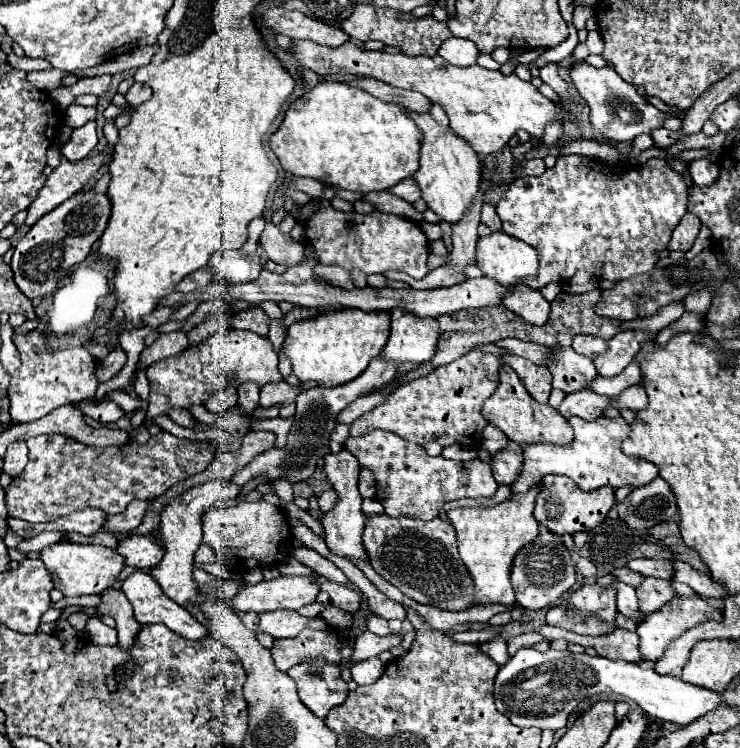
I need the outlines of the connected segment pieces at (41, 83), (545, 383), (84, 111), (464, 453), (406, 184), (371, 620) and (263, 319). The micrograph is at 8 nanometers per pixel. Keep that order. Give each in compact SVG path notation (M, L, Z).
M48 69L48 71L34 71L34 73L28 73L28 83L34 87L34 89L40 89L44 93L50 93L54 91L58 85L56 83L62 83L62 77L66 77L69 73L64 71L58 71L58 69Z
M502 355L500 357L502 363L510 365L520 381L524 383L524 387L528 389L528 393L538 401L538 403L546 403L548 397L550 397L550 391L552 391L552 375L550 371L546 371L546 367L542 365L534 365L532 361L524 359L524 357L518 357L518 355Z
M72 105L70 107L70 123L74 127L82 127L86 121L96 119L96 107L84 107L80 105Z
M450 445L442 451L442 457L454 459L454 461L472 461L472 459L478 457L478 449L462 447L462 445Z
M408 177L408 179L404 179L402 183L394 185L390 191L392 191L394 195L402 197L402 199L408 201L408 203L414 203L414 201L420 199L420 187L416 185L416 181L414 181L412 177Z
M370 613L370 617L366 617L366 627L368 627L368 631L372 631L376 635L388 635L390 633L386 619L382 619L382 617L374 615L374 613Z
M250 307L250 309L238 311L230 319L230 327L234 327L234 329L250 329L250 331L266 337L268 335L268 321L270 321L270 317L260 307Z

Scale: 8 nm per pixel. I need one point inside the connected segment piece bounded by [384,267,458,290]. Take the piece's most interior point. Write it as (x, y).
(442, 277)

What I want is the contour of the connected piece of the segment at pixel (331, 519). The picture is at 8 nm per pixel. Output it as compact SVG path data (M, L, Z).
M342 449L340 453L328 453L324 457L324 471L326 471L332 487L338 491L338 503L334 505L332 511L326 513L326 519L322 519L322 525L326 531L326 545L334 555L340 555L346 559L362 559L368 563L370 559L366 555L366 549L362 547L362 531L364 531L366 519L364 519L364 513L360 509L362 497L358 493L360 465L352 453Z

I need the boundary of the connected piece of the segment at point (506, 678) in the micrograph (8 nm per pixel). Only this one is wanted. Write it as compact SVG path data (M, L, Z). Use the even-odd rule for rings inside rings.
M534 647L520 649L506 665L502 665L494 687L498 711L504 713L514 725L550 731L564 729L570 713L578 707L578 703L592 695L630 699L654 719L674 725L688 725L706 711L716 709L720 703L720 695L670 675L656 675L650 665L610 661L604 657L590 657L586 653L576 655L554 649L538 651Z

